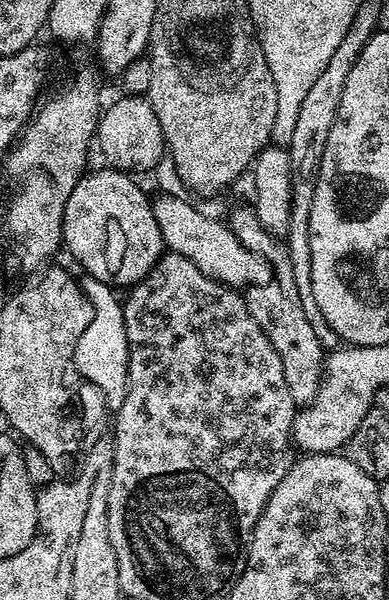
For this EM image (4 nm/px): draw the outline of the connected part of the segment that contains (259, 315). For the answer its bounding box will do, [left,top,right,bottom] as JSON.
[229,205,325,404]

